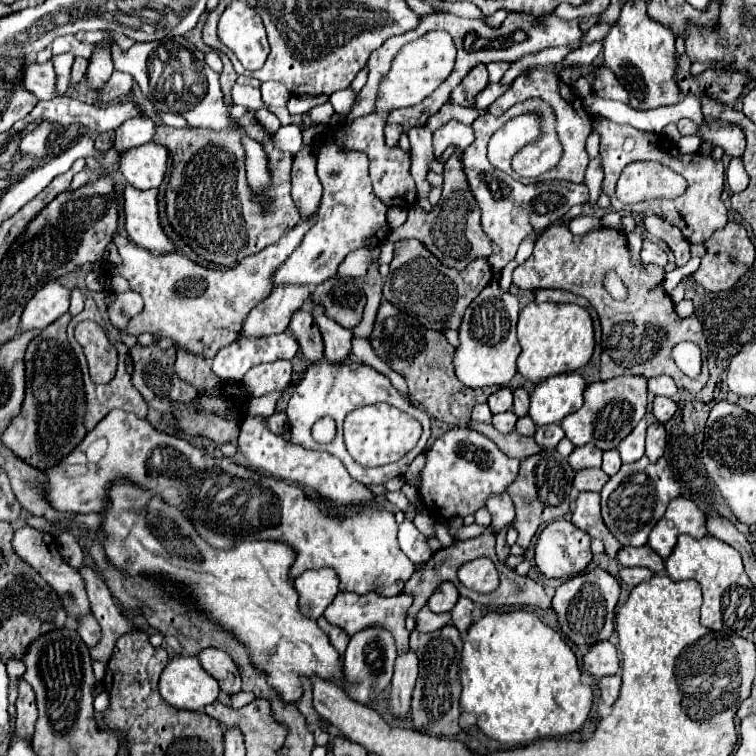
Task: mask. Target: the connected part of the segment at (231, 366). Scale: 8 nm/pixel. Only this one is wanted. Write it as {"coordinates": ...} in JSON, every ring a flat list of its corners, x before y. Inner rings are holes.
{"coordinates":[[288,333,258,339,238,337,214,355,212,371,220,379,242,379,254,365,270,363,276,359,292,359,296,351,298,341]]}

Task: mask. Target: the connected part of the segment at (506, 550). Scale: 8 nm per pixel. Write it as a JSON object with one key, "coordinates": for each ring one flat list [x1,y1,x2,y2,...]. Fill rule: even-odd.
{"coordinates":[[502,529,502,531,498,533,498,539,496,539,496,553,498,553,500,563,506,563,508,555,510,555,510,547,506,545,506,531,508,531,508,529]]}

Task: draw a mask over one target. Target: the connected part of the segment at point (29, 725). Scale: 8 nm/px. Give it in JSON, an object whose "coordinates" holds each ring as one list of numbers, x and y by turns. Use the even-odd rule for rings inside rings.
{"coordinates":[[24,679,18,683,18,691,20,691,20,695,18,695,18,701,16,701,14,727,16,727,18,735,32,737,34,735,34,723,36,723,36,717,38,717,34,691,32,691,32,687,28,687,28,683]]}

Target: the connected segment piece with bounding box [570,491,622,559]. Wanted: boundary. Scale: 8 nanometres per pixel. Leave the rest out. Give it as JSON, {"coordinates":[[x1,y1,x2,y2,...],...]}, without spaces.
{"coordinates":[[592,491,580,493,578,499,576,499,576,511,572,513,570,521,578,529,588,533,590,537,602,539,610,559,614,559,616,553,622,549,622,545,614,539,614,535,608,531,608,527,602,521,602,515,600,515,600,495,598,493,592,493]]}

